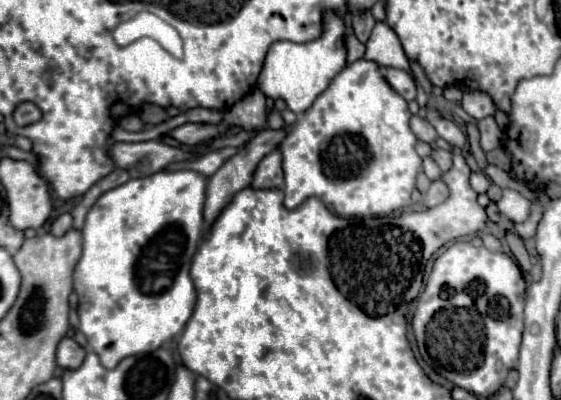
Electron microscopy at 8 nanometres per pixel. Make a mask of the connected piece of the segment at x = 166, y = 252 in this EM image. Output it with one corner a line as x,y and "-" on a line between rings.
191,169
159,171
149,177
129,179
103,193
91,207
83,227
83,255
73,271
73,287
79,297
77,313
81,333
107,369
113,369
125,357
153,353
153,349
159,349
167,339
179,335
193,315
197,291
189,269
205,227
205,193
207,177
203,173

